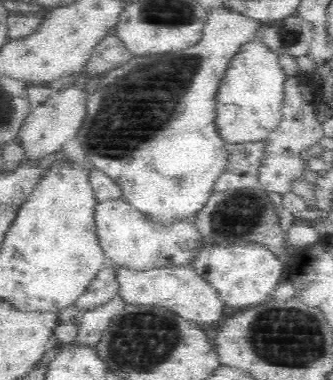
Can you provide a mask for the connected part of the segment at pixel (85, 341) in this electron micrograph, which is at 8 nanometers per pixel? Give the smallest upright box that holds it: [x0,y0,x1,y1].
[49,294,126,354]

